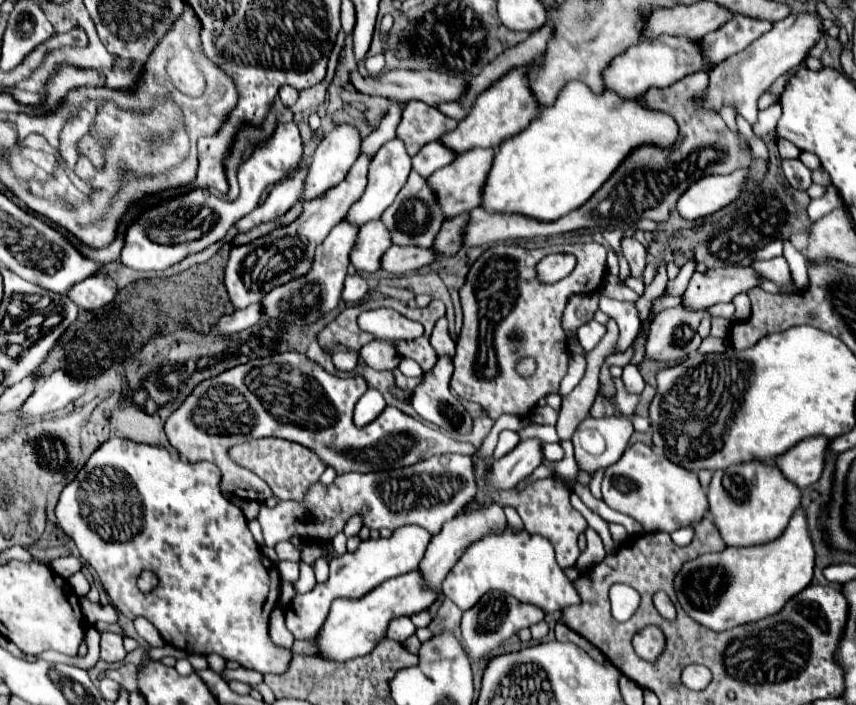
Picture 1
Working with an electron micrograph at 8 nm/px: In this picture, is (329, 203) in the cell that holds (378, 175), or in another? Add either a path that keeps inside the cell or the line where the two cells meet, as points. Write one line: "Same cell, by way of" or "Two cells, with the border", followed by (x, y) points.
Two cells, with the border (345, 220), (351, 207), (361, 199), (367, 188), (368, 170), (371, 161), (374, 159), (374, 154)

